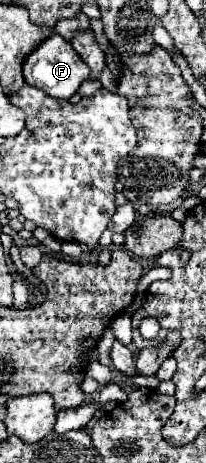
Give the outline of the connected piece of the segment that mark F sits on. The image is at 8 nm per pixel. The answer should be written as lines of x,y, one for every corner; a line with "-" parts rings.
52,33
48,39
44,39
26,59
24,59
24,65
22,65
22,71
24,71
24,79
26,83
46,91
50,97
56,97
56,99
70,99
82,81
88,79
88,65
78,57
78,53
74,53
74,47
64,41
58,33

